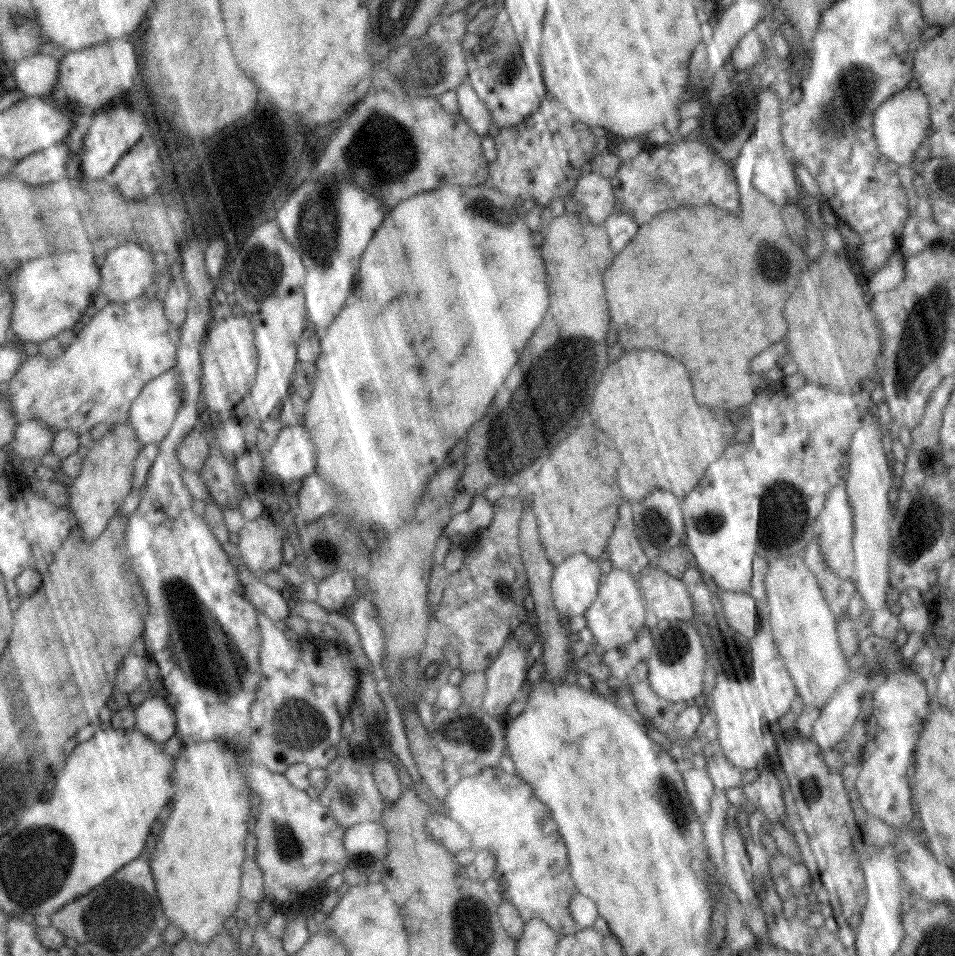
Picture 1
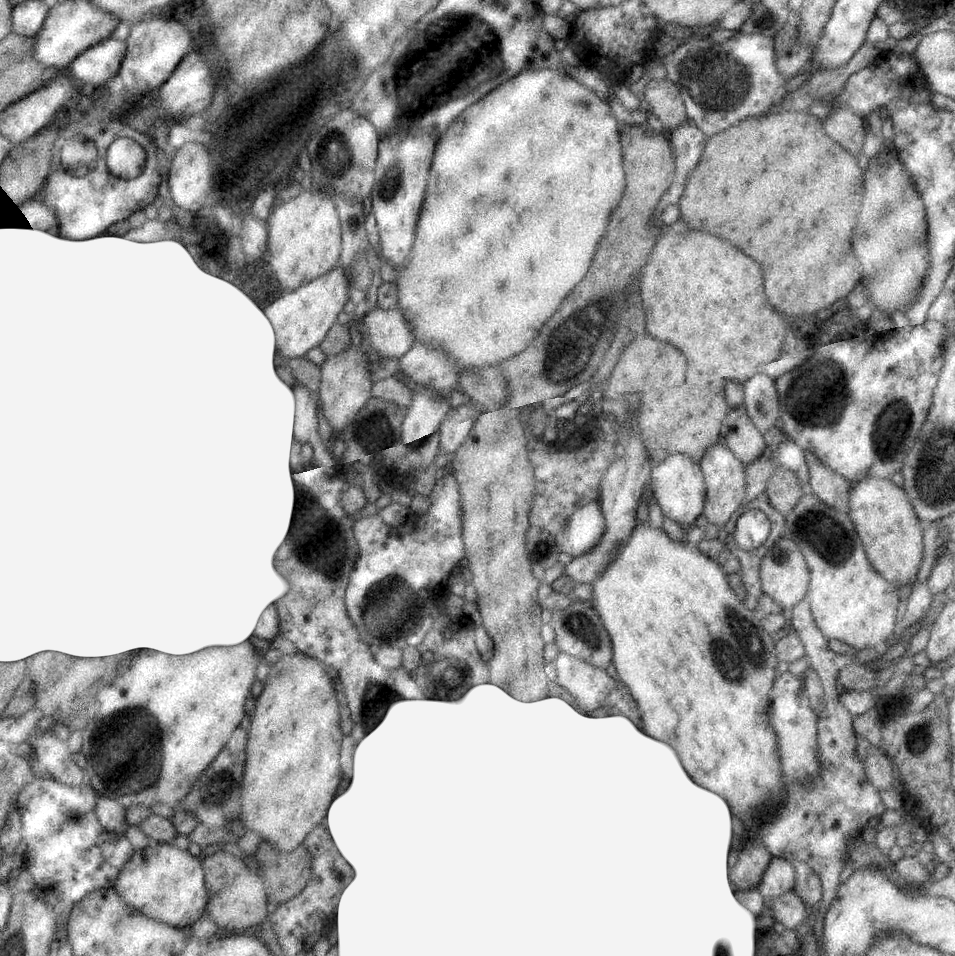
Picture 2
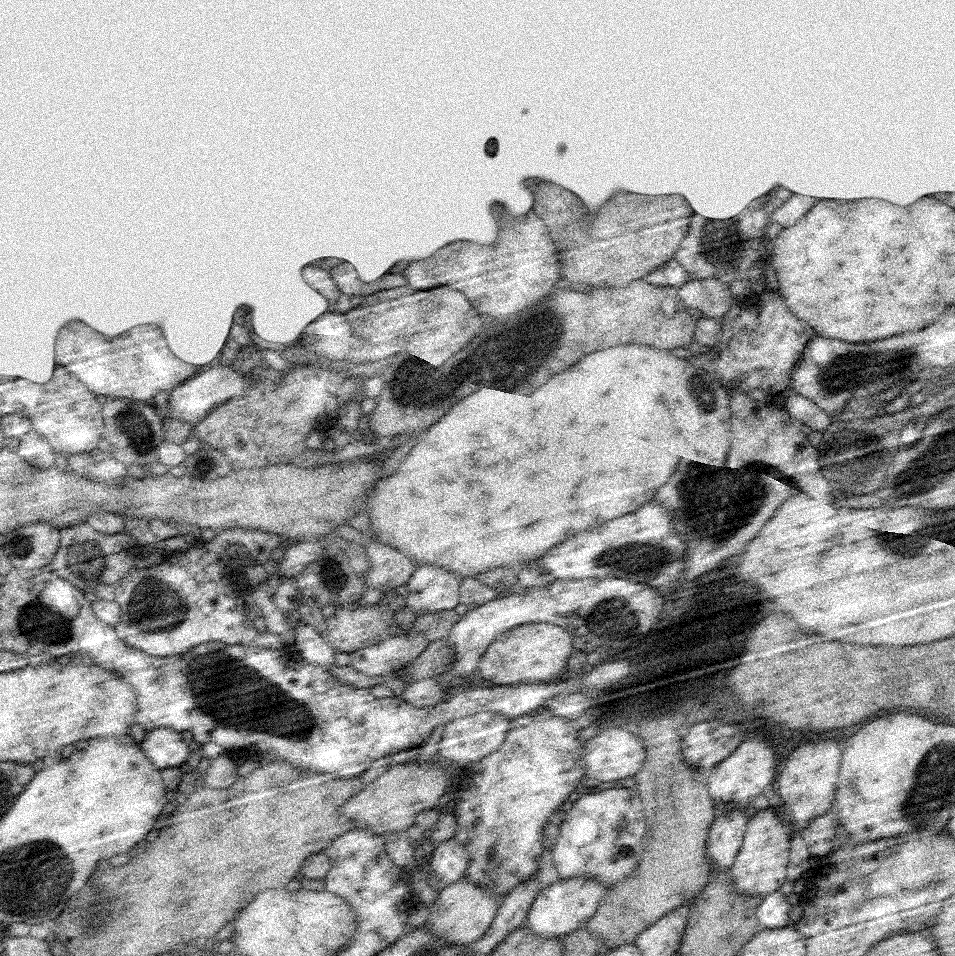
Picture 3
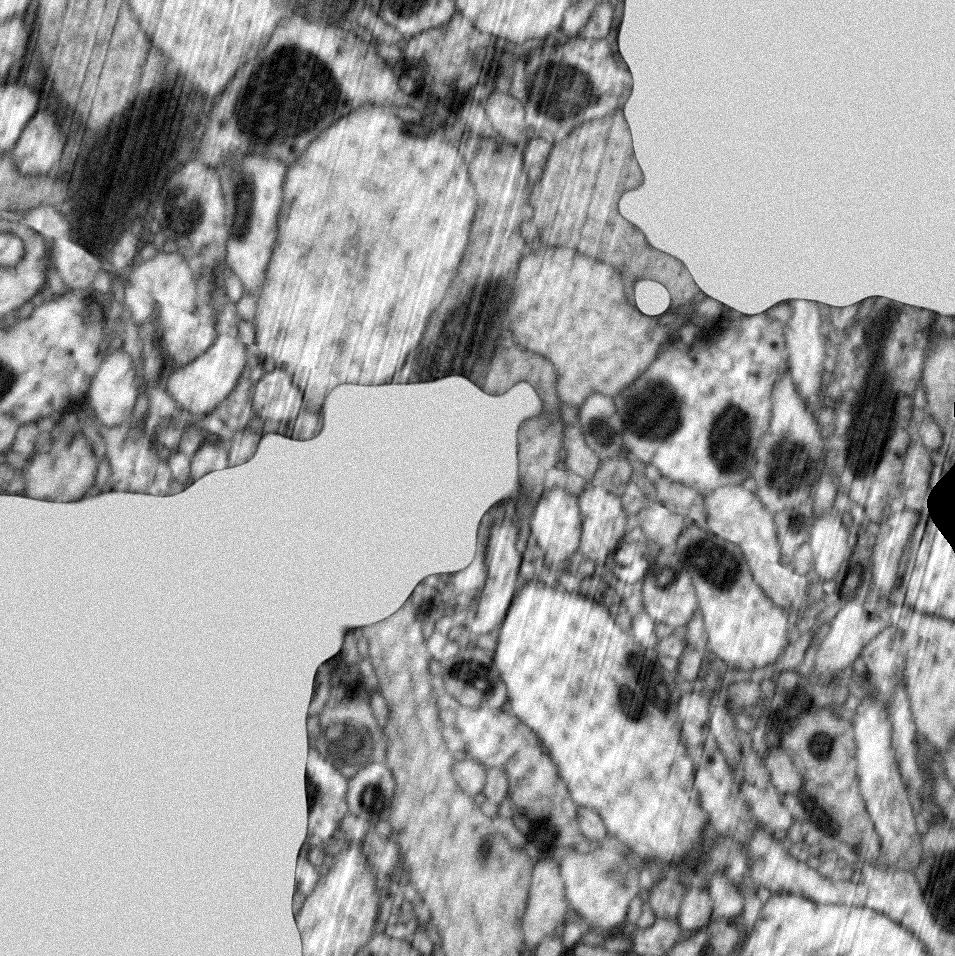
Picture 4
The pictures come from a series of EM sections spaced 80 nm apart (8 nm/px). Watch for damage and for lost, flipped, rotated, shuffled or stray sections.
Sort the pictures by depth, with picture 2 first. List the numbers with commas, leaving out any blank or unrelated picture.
2, 4, 3, 1

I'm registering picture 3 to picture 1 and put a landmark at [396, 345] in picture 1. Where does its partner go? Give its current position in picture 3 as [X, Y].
[531, 487]

